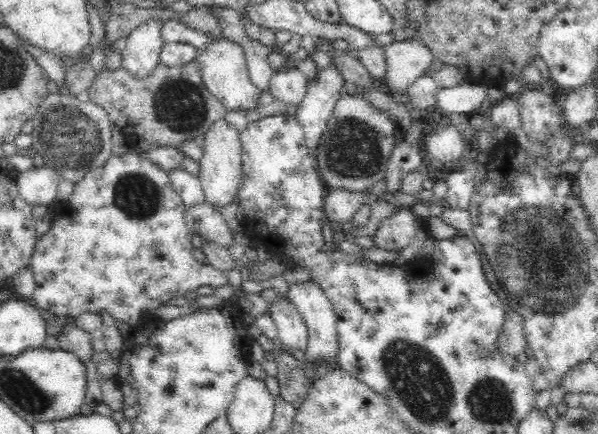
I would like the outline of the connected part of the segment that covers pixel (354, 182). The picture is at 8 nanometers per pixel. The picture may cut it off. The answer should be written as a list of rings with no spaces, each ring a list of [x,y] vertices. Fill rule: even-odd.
[[[345,84],[317,146],[316,169],[326,190],[367,194],[375,183],[386,177],[391,152],[395,144],[406,139],[406,134],[391,122],[387,113],[367,102],[359,87]]]

